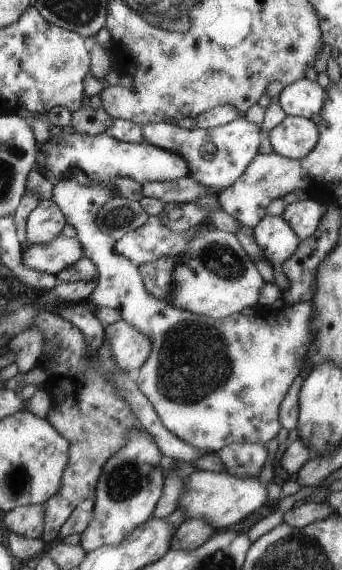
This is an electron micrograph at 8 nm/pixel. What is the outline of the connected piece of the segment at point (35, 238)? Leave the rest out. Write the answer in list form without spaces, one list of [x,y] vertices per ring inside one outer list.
[[[41,199],[27,220],[27,242],[44,244],[58,238],[67,224],[60,207],[49,199]]]

